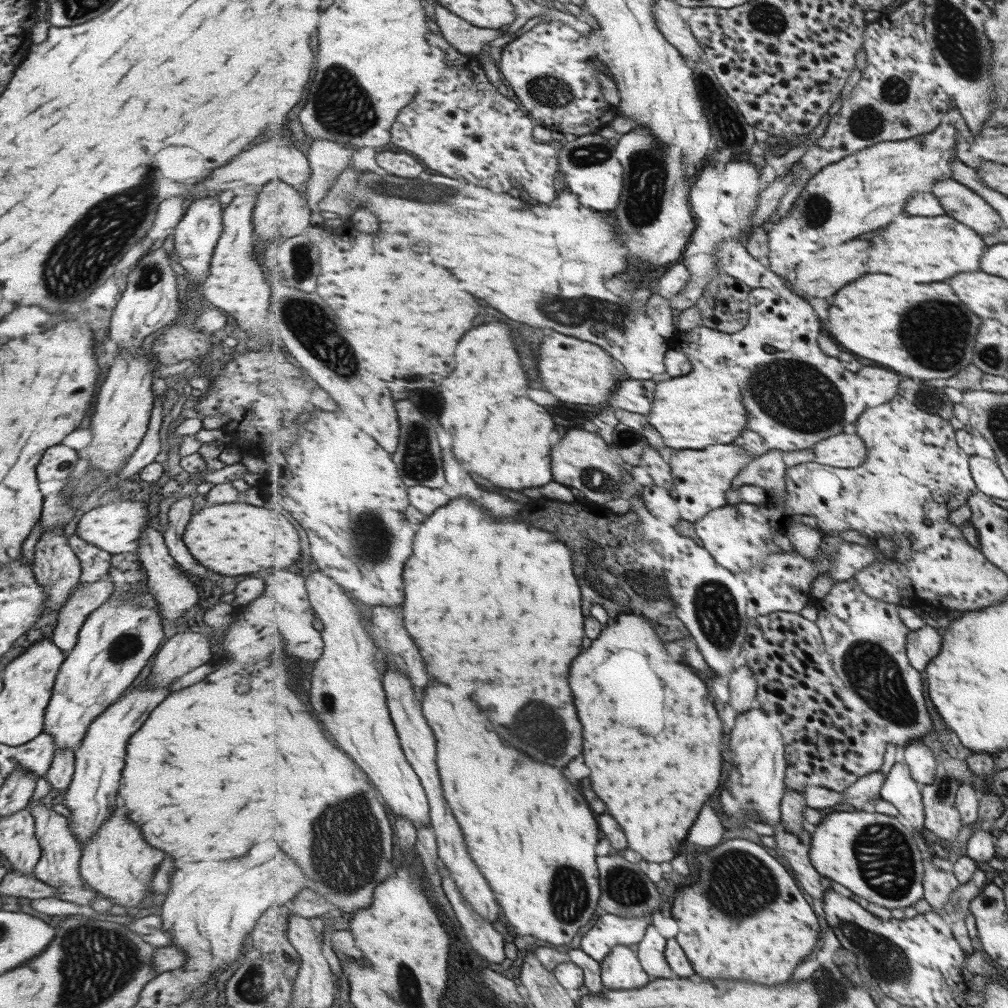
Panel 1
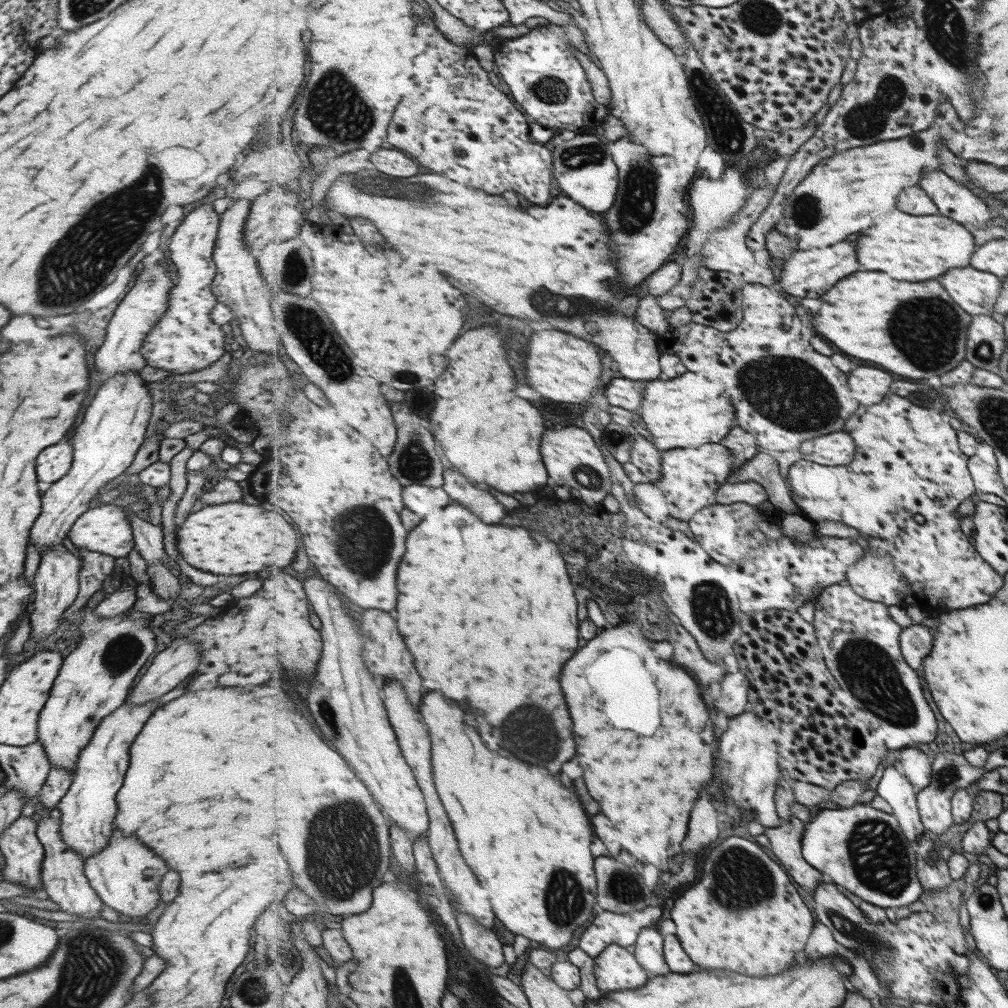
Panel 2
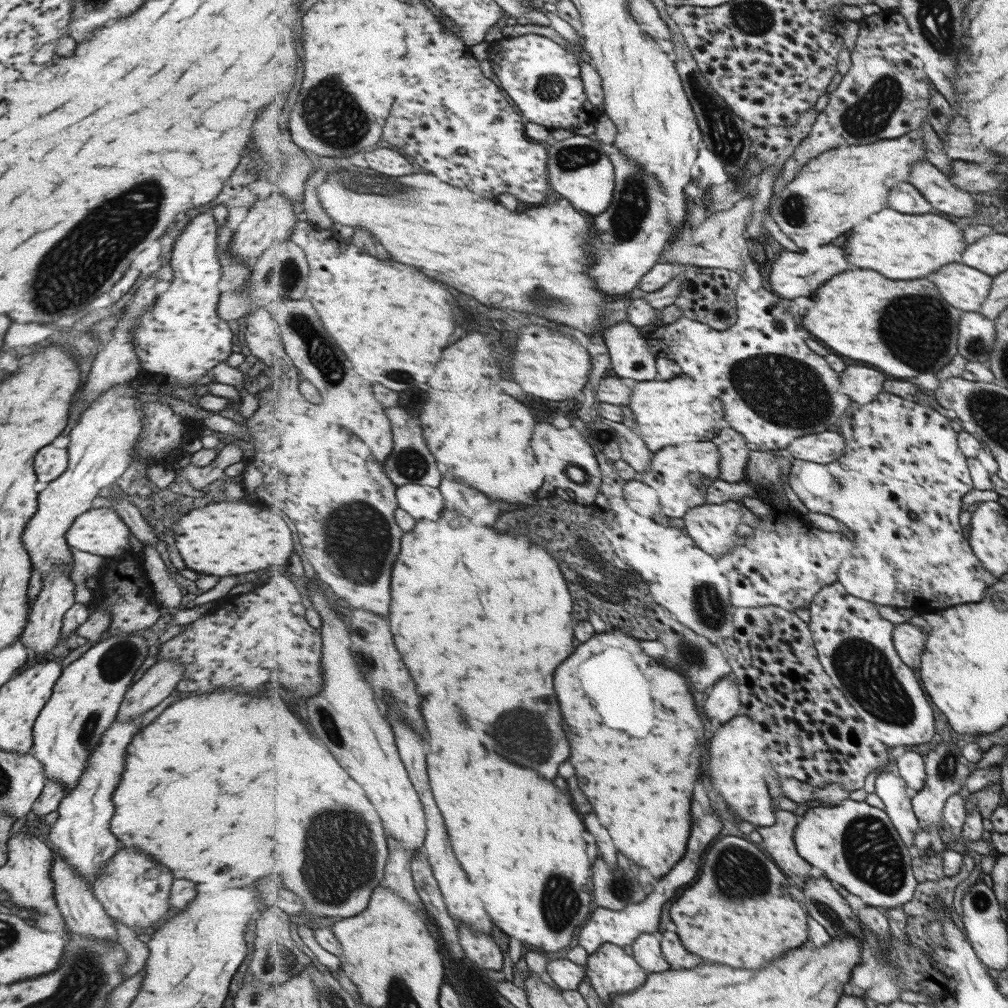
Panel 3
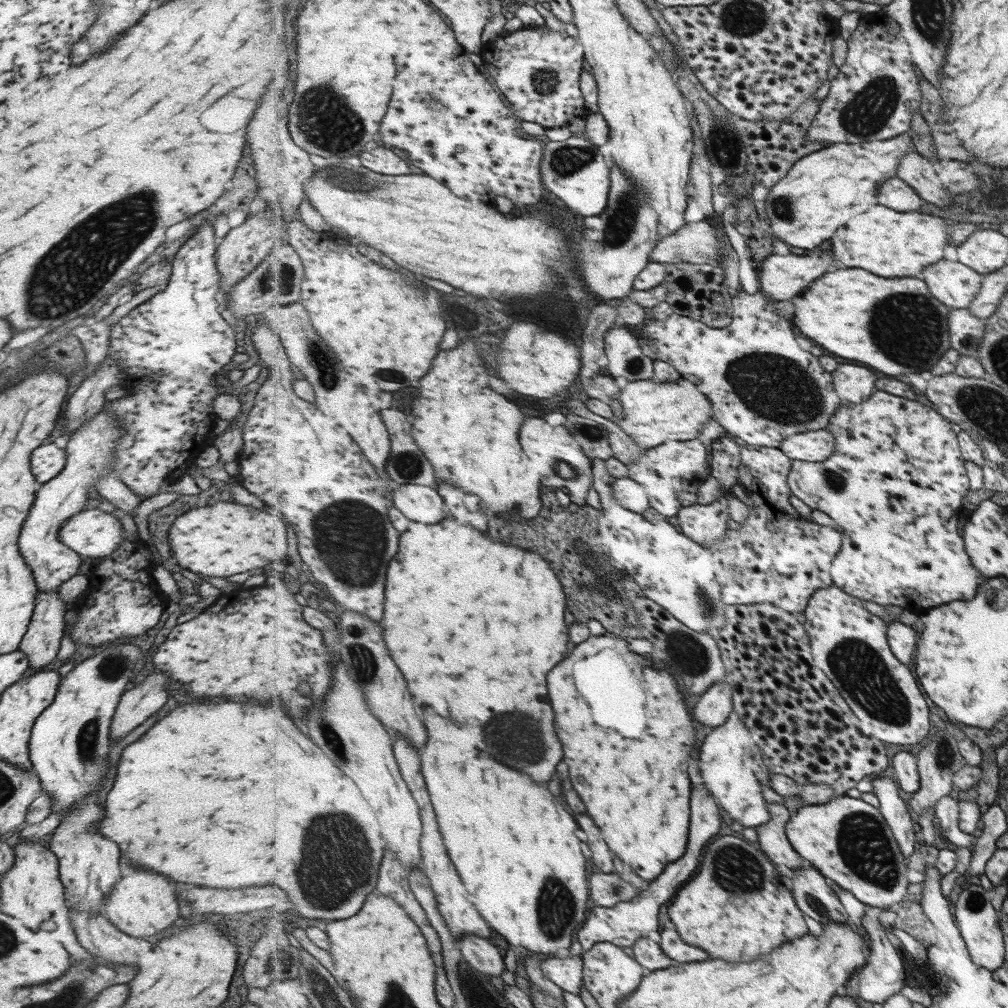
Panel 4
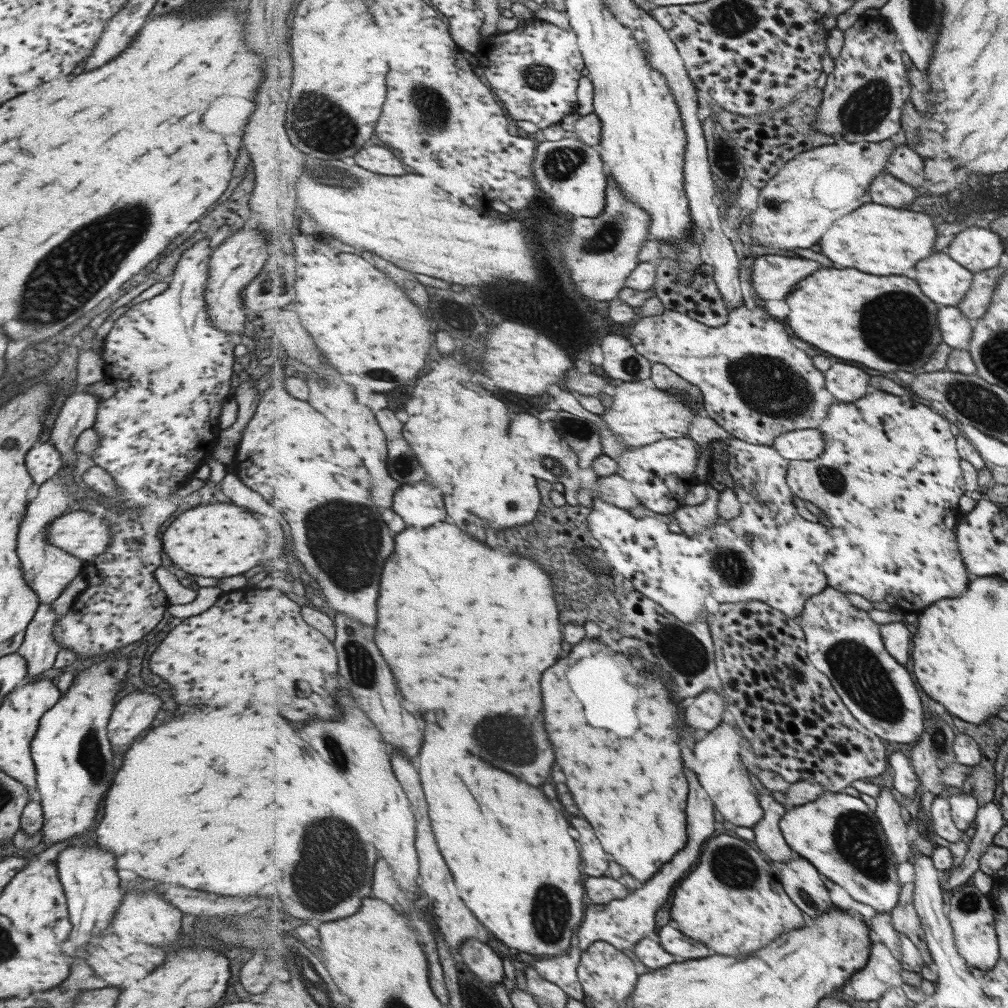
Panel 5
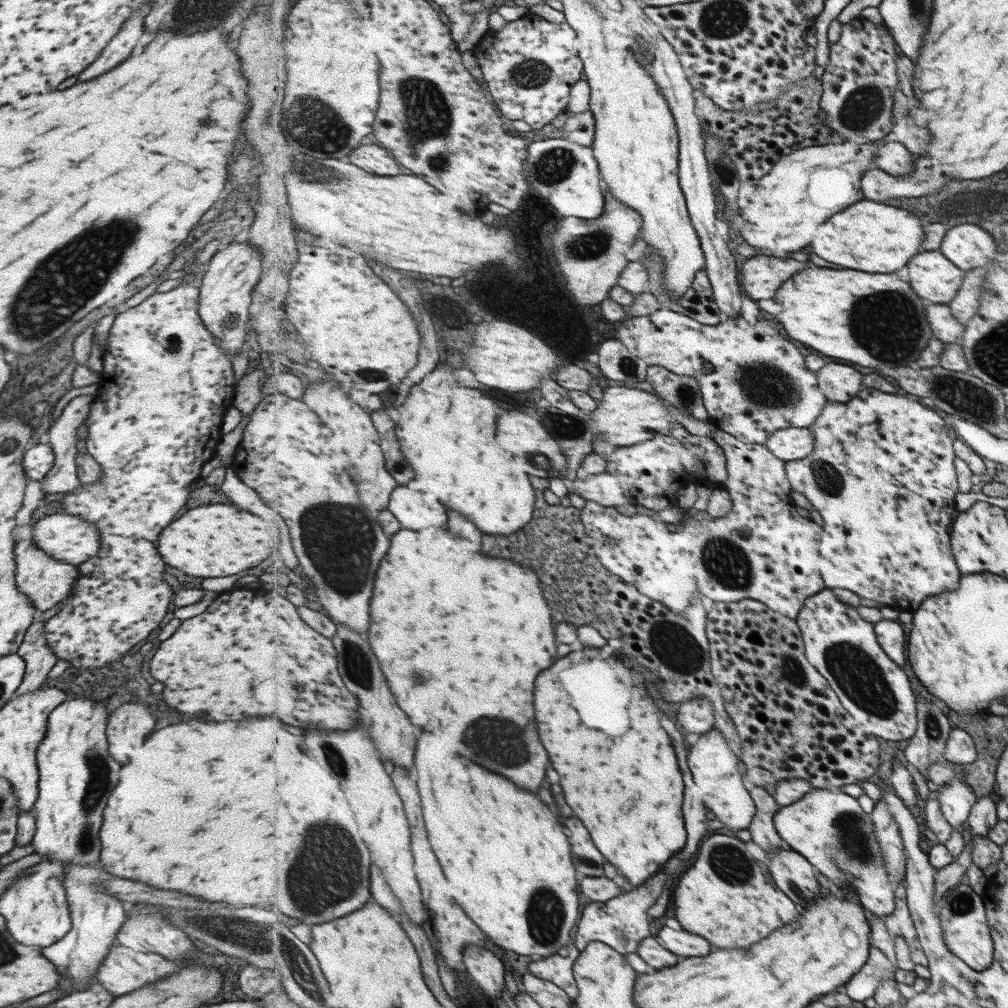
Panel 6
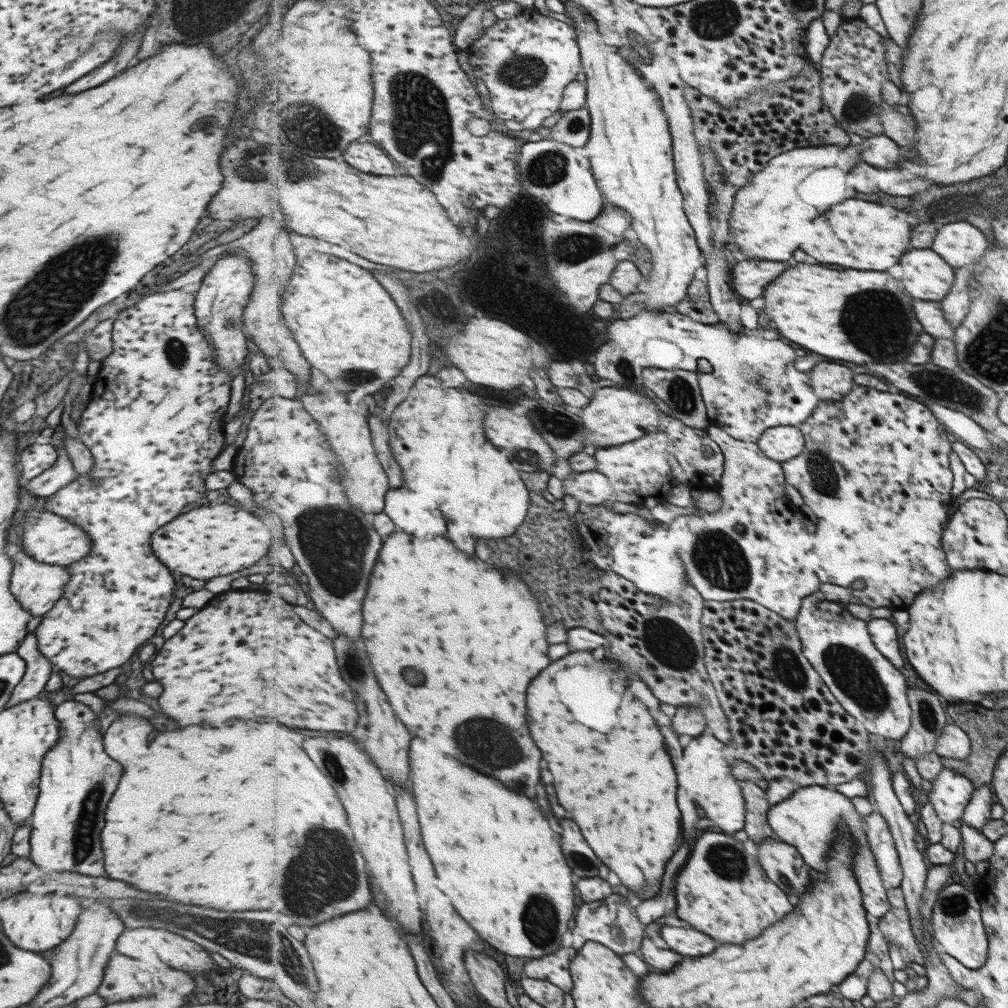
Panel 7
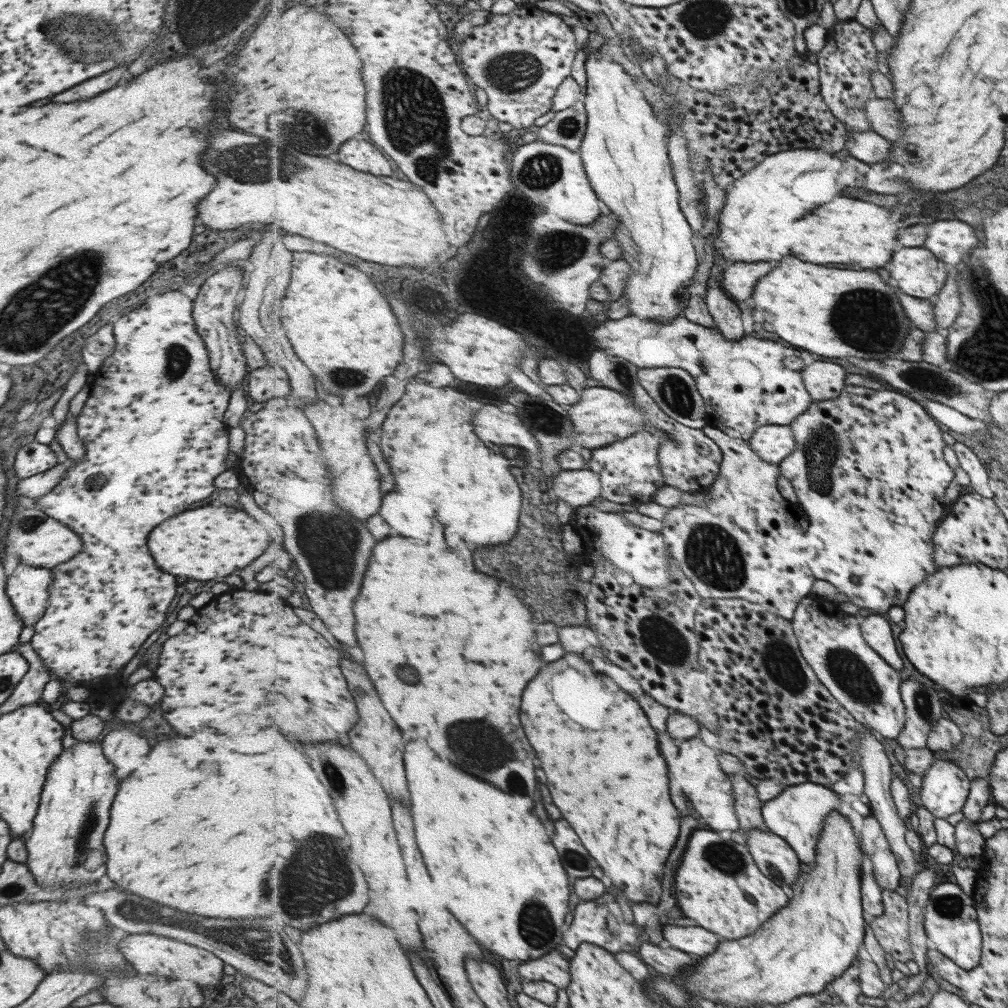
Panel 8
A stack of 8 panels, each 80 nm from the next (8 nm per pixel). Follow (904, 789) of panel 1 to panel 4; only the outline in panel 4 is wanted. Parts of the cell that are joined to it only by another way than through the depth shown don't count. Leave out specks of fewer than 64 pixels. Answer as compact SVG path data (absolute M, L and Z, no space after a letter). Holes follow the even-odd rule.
M878 777L874 780L874 789L880 802L880 810L894 832L903 856L911 857L915 853L915 833L918 827L911 818L907 802L901 796L900 784L893 778Z

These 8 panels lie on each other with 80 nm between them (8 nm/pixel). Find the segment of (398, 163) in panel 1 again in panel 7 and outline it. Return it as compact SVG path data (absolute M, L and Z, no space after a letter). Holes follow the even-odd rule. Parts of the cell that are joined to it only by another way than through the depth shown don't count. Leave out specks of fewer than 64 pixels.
M364 140L355 141L348 146L343 159L367 174L395 175L393 159L376 143L367 143Z

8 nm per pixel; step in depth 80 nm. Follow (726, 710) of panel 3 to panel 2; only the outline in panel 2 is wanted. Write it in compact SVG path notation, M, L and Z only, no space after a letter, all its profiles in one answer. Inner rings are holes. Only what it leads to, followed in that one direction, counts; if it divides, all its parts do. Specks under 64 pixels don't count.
M738 670L729 673L721 683L722 695L716 699L715 708L729 718L740 715L746 711L749 701L750 682L747 675Z

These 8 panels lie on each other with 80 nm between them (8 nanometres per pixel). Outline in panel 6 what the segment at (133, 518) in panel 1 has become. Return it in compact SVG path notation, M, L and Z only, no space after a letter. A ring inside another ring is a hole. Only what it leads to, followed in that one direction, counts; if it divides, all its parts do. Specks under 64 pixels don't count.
M51 512L36 519L31 526L30 539L38 549L50 557L74 565L95 556L100 545L98 530L91 523L70 514L63 514L63 512Z

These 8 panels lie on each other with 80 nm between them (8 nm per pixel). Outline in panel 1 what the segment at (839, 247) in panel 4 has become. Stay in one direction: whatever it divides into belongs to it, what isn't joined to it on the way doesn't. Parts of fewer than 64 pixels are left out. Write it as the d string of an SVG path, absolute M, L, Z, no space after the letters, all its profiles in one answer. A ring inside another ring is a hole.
M905 212L891 226L881 230L871 240L873 240L873 246L875 246L875 254L871 254L871 272L873 274L883 272L883 274L899 276L903 280L925 282L925 284L929 284L929 282L943 282L943 280L956 276L959 272L979 271L980 258L986 252L983 240L977 236L974 230L945 214L927 217L909 215Z

